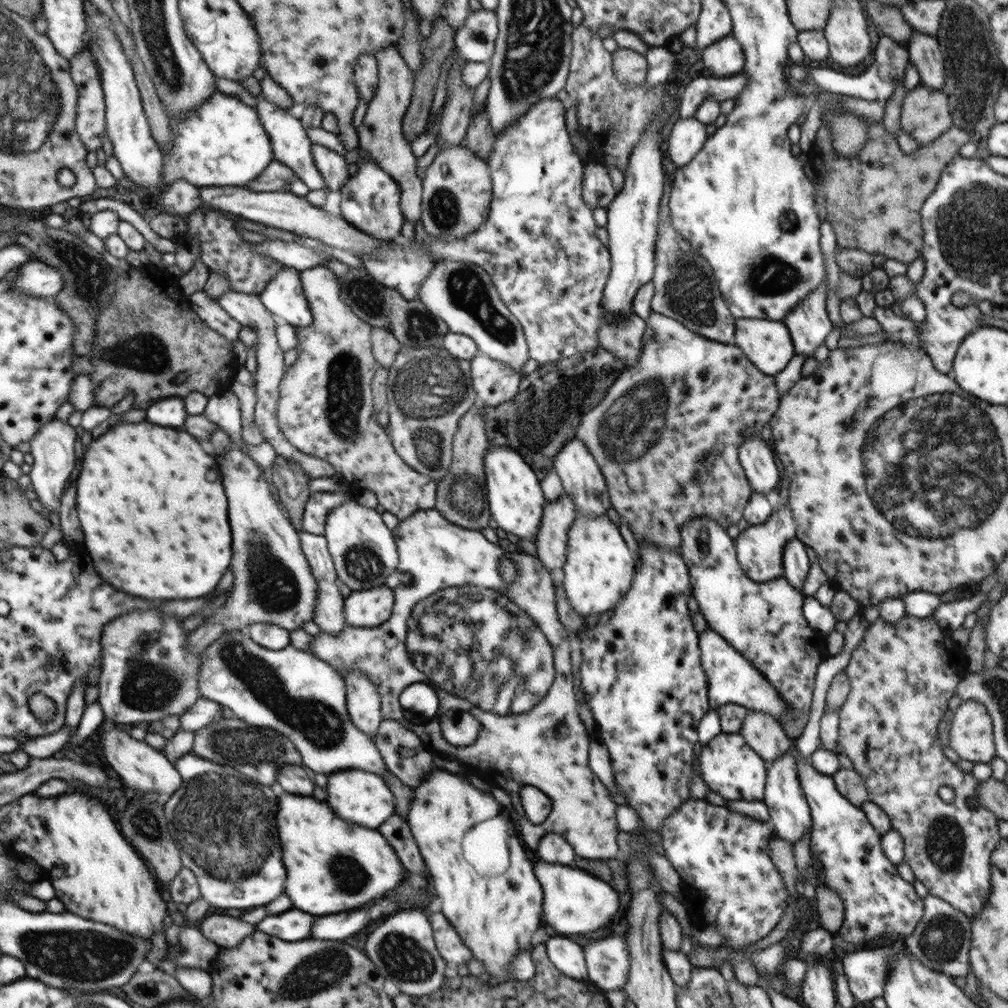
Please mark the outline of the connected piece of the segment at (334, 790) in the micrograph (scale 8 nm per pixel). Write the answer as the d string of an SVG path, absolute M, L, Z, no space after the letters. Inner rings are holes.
M344 769L328 776L328 804L338 818L377 829L382 822L395 815L395 798L384 779L377 774L360 770Z

